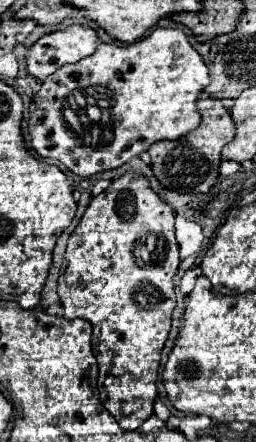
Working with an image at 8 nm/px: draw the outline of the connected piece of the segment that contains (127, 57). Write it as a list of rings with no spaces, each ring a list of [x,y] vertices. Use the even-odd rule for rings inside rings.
[[[157,27],[147,37],[127,45],[101,43],[93,55],[81,59],[75,65],[61,67],[41,83],[41,89],[33,95],[31,101],[31,145],[41,157],[61,161],[79,177],[91,177],[101,171],[117,169],[131,157],[147,151],[155,141],[179,139],[179,135],[199,127],[201,113],[197,109],[197,97],[207,87],[207,83],[207,65],[191,47],[187,35],[181,29]]]

